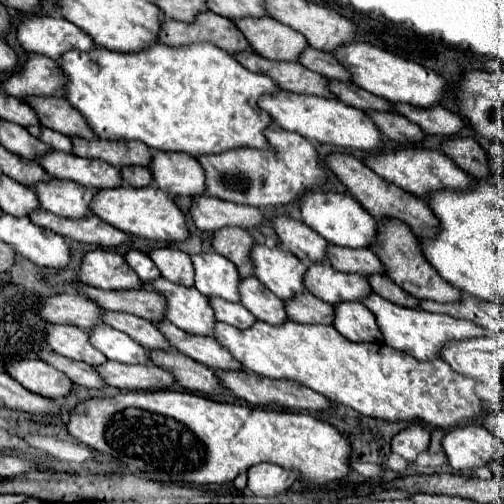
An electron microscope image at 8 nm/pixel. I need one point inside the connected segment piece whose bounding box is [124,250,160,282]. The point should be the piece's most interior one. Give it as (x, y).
(146, 269)

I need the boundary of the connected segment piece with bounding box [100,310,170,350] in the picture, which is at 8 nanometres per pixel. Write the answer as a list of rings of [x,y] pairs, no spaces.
[[[104,310],[100,318],[104,324],[110,324],[112,328],[128,334],[132,340],[136,340],[144,348],[162,348],[162,350],[170,348],[168,340],[164,340],[164,336],[154,328],[150,320],[124,314],[124,312],[112,312],[112,310]]]

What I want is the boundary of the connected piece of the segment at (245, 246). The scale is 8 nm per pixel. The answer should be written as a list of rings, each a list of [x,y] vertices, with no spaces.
[[[224,228],[212,236],[212,248],[226,256],[234,266],[238,268],[240,278],[252,276],[252,264],[250,264],[250,248],[254,246],[252,236],[244,228]]]

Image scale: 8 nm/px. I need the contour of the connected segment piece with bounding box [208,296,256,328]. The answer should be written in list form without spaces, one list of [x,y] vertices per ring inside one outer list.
[[[218,296],[208,298],[210,306],[214,310],[216,320],[222,320],[226,324],[232,324],[236,328],[250,328],[252,322],[256,320],[242,304],[238,302],[228,302],[228,300],[220,300]]]

